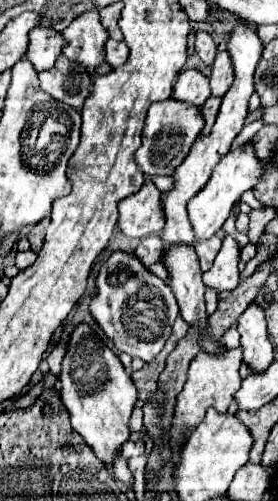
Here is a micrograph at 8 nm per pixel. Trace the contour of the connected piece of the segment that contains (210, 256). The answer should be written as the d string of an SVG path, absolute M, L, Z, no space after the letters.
M212 236L212 238L208 238L208 240L198 240L198 242L194 244L196 254L198 254L198 258L200 258L200 270L202 270L202 272L206 272L206 270L210 268L210 264L214 262L214 256L218 254L220 244L222 244L222 240L220 240L218 236Z

